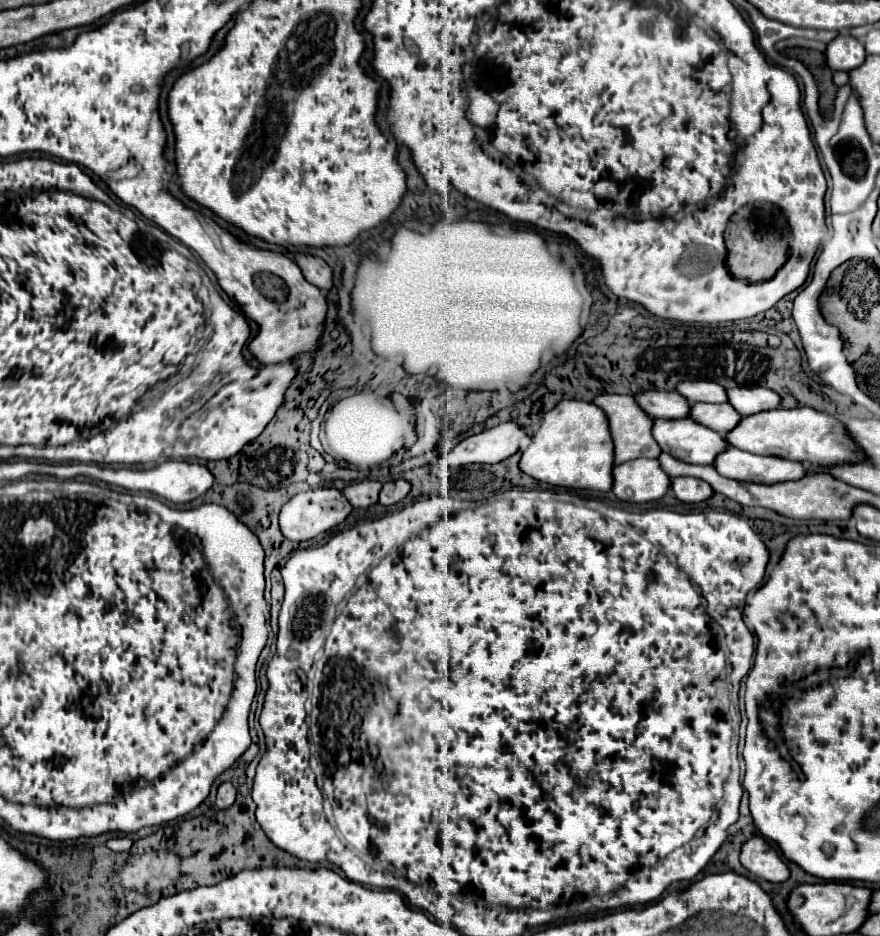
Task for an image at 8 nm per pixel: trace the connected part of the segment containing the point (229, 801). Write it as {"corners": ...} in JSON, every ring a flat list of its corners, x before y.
{"corners":[[227,781,227,783,221,783,219,789,217,789,217,807,219,809,227,809,235,803,235,787]]}

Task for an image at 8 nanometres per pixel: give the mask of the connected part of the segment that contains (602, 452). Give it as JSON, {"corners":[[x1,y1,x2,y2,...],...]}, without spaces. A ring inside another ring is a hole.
{"corners":[[563,399,543,415,539,431,523,451,519,469,529,477,567,489,609,491,611,477,611,435,607,435,607,417,599,407,585,401]]}

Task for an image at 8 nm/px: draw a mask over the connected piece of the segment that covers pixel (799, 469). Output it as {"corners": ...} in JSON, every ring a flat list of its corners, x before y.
{"corners":[[727,447,723,453,719,453,713,461,713,467,723,477,753,483,779,483,787,479,801,479,807,473,803,463,753,455,735,447]]}

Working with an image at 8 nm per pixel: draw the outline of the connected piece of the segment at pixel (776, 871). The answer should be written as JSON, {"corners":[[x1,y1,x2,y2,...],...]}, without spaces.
{"corners":[[751,837,749,841,745,841,739,853,739,861,753,877,771,883,781,883,789,877,787,865,777,855,777,851,765,843,763,837]]}

